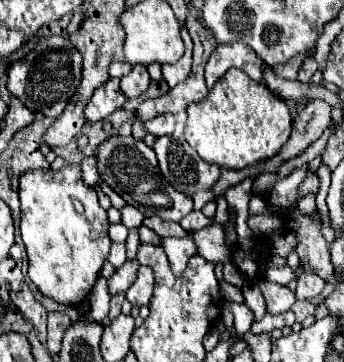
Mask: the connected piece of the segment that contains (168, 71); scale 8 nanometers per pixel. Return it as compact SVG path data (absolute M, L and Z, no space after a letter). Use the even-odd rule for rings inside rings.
M185 27L181 29L181 35L183 35L183 41L185 41L183 57L177 63L173 63L171 67L163 67L163 77L165 77L169 87L175 87L175 85L183 83L189 77L191 65L193 65L193 41L191 41L191 35L187 33Z

